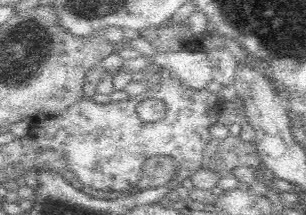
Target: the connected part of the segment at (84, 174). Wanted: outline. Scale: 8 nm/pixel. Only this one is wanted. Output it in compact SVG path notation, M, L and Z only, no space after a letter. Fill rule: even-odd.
M155 69L155 71L159 74L159 82L146 92L123 101L109 103L97 103L83 98L59 117L40 119L29 130L28 138L32 136L42 149L50 149L59 155L69 171L75 173L79 182L94 190L115 190L117 192L117 190L127 190L127 188L137 186L143 176L144 162L151 156L157 155L171 156L178 160L181 170L171 185L178 187L183 182L190 183L192 177L199 170L204 169L204 150L213 140L208 134L207 98L205 98L205 92L190 92L184 88L178 78L170 74L168 69ZM150 98L162 101L167 107L165 118L159 122L144 122L136 114L137 105Z

